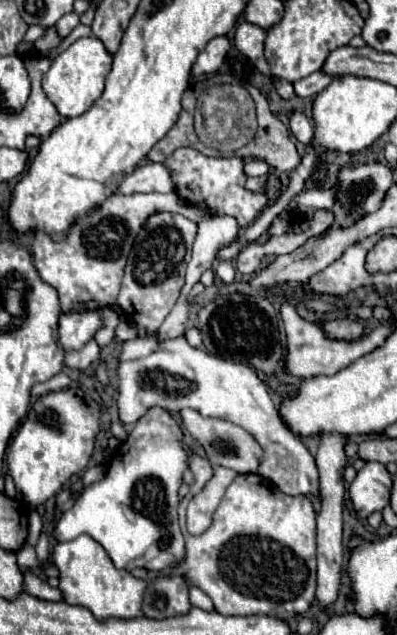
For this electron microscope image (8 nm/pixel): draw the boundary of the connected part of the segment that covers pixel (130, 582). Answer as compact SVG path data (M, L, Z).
M79 535L73 541L57 543L53 551L53 561L61 571L59 577L59 589L65 595L65 601L69 605L81 605L89 609L95 619L137 619L143 615L141 603L145 595L147 583L141 579L135 579L125 569L115 569L105 549L91 539L89 535Z

